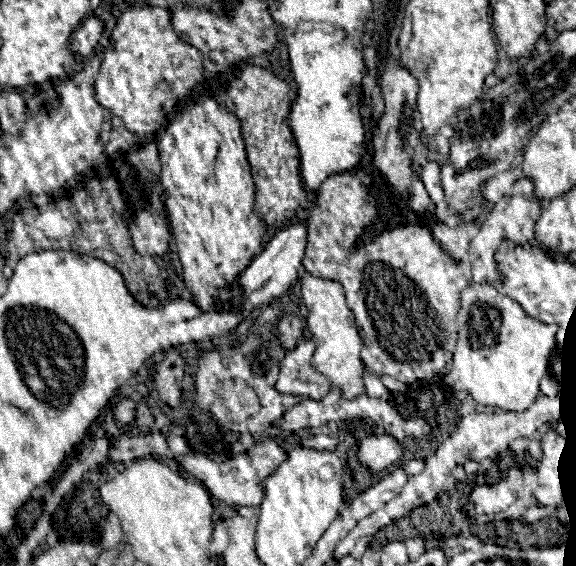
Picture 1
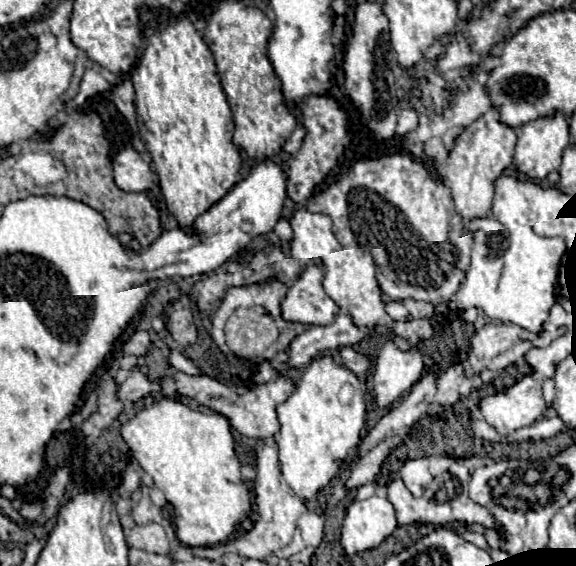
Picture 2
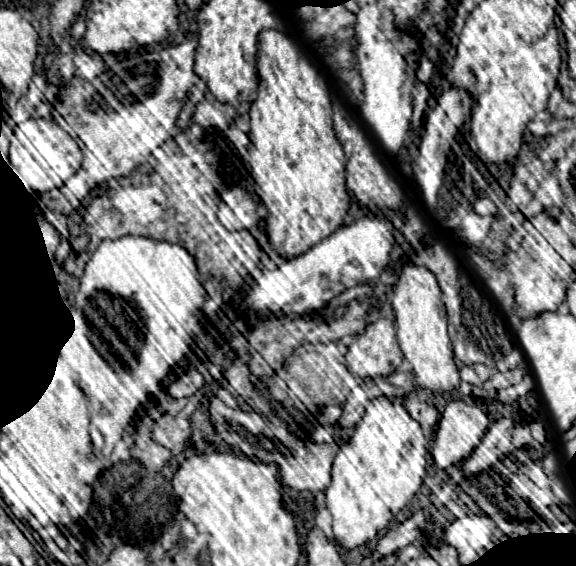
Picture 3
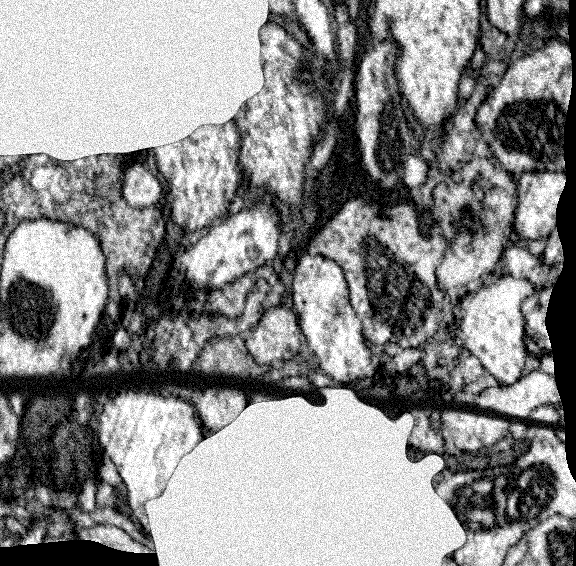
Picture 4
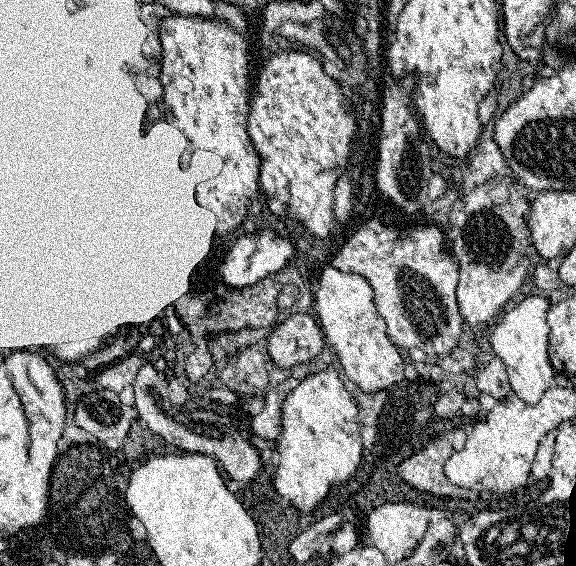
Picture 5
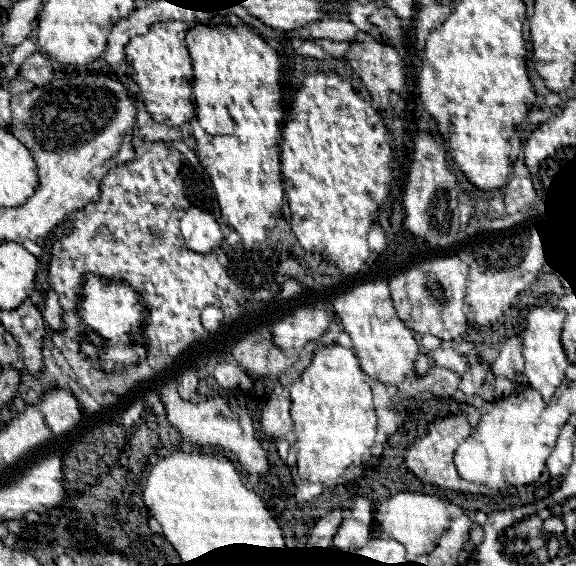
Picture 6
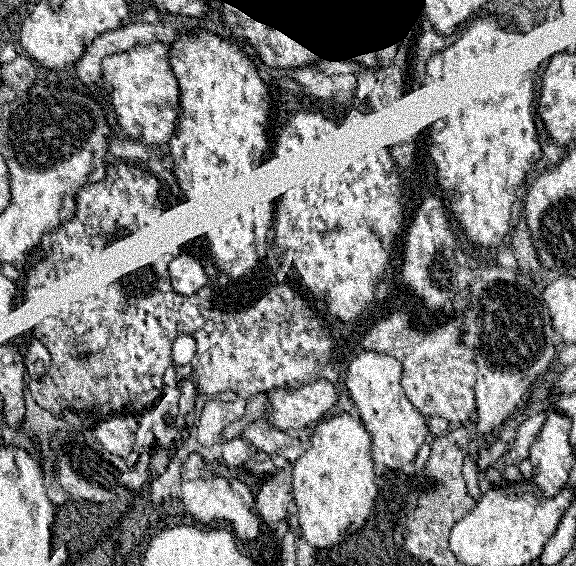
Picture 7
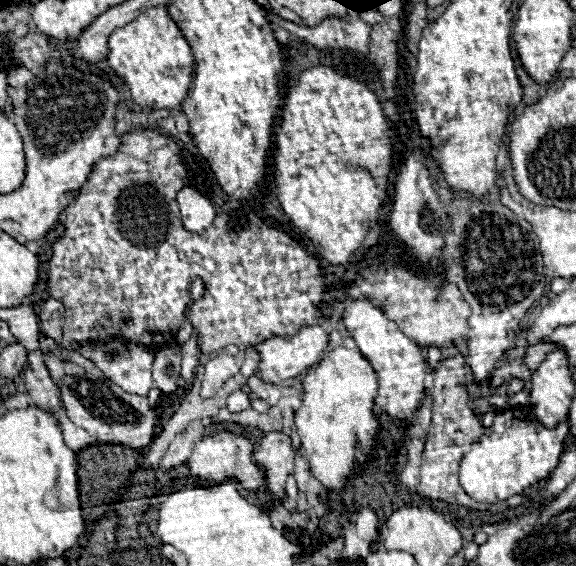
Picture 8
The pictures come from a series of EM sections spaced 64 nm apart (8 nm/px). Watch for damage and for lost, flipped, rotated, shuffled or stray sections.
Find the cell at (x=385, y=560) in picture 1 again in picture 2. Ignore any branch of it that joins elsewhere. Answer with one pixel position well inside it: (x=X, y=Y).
(x=415, y=474)

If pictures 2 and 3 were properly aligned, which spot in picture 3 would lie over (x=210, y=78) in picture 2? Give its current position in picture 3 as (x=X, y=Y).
(x=328, y=120)

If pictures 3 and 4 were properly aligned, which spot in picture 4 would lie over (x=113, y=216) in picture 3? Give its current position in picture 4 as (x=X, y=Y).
(x=25, y=191)

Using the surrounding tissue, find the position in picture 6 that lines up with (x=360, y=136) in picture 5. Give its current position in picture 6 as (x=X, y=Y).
(x=391, y=158)

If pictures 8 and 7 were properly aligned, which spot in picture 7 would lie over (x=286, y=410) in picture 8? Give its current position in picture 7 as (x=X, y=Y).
(x=282, y=462)

